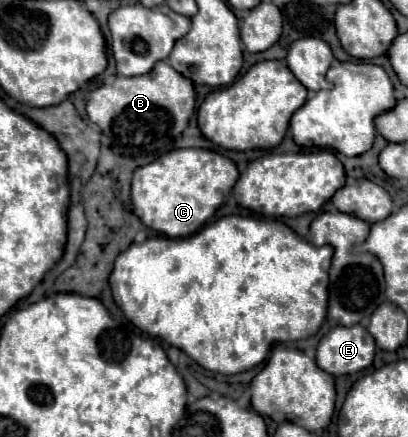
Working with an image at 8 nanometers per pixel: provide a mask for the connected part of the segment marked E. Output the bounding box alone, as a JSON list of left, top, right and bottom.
[317,324,375,376]

